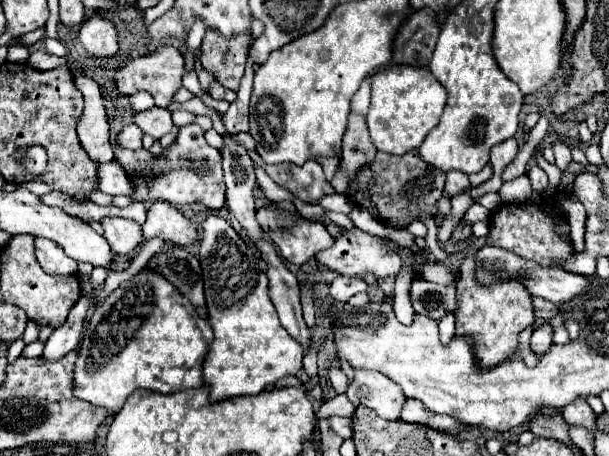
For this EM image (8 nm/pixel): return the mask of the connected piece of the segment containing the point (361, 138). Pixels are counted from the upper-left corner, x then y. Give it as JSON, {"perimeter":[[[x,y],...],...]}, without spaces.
{"perimeter":[[[351,114],[343,136],[343,152],[341,152],[343,160],[337,174],[331,180],[333,188],[341,194],[347,192],[347,182],[355,178],[355,170],[359,170],[359,166],[365,166],[367,162],[373,162],[375,154],[377,154],[377,148],[369,138],[365,118]]]}

